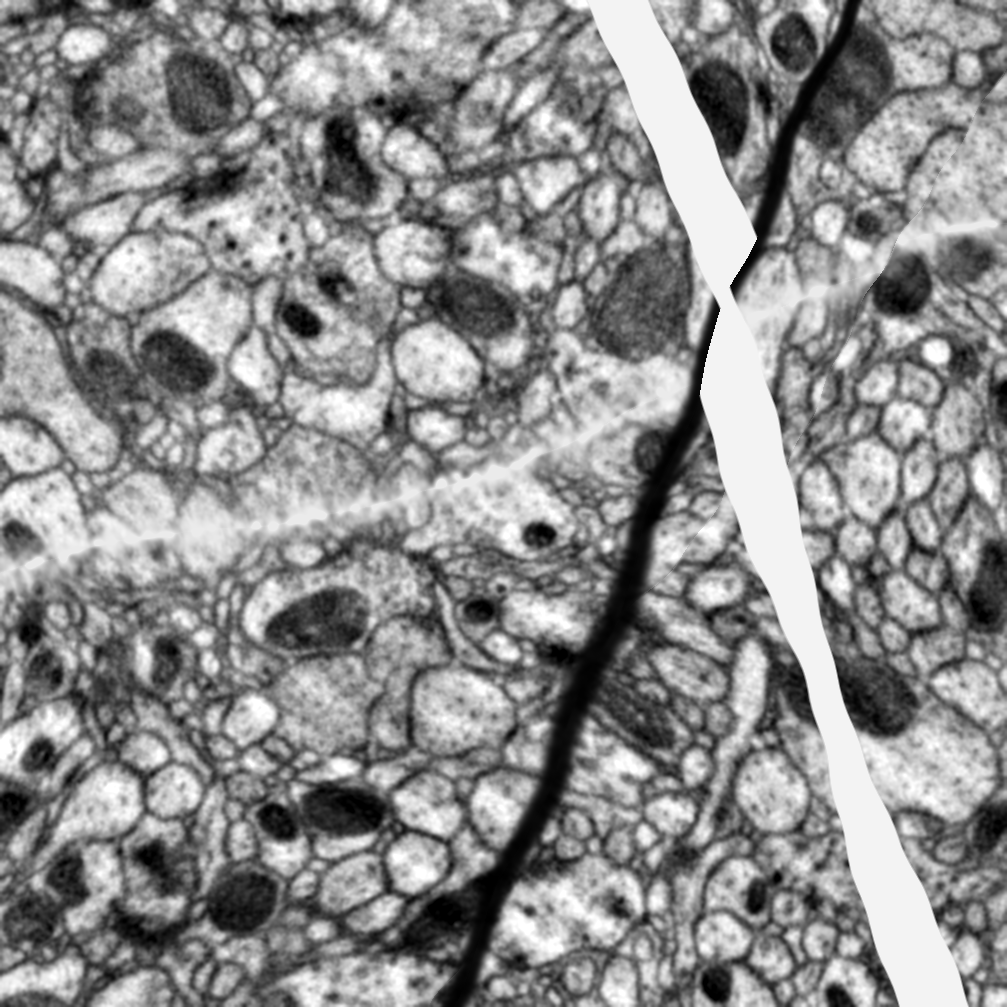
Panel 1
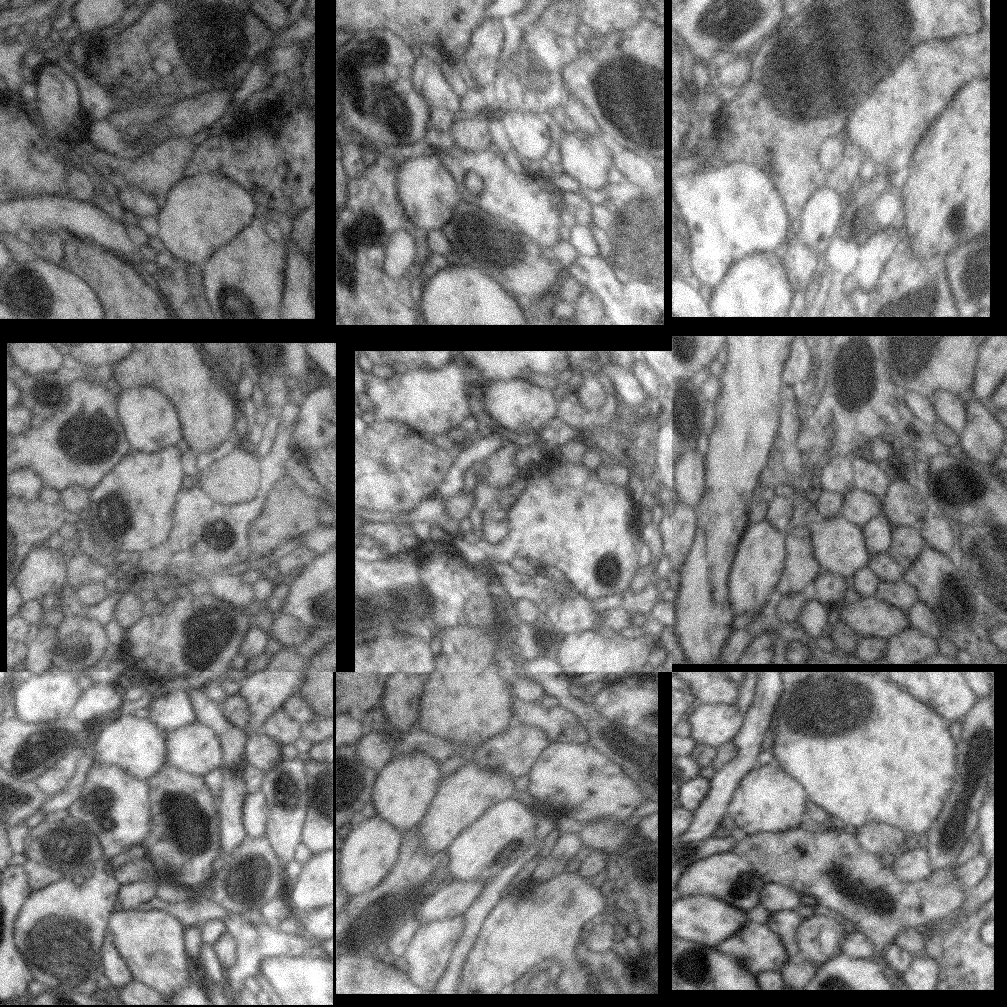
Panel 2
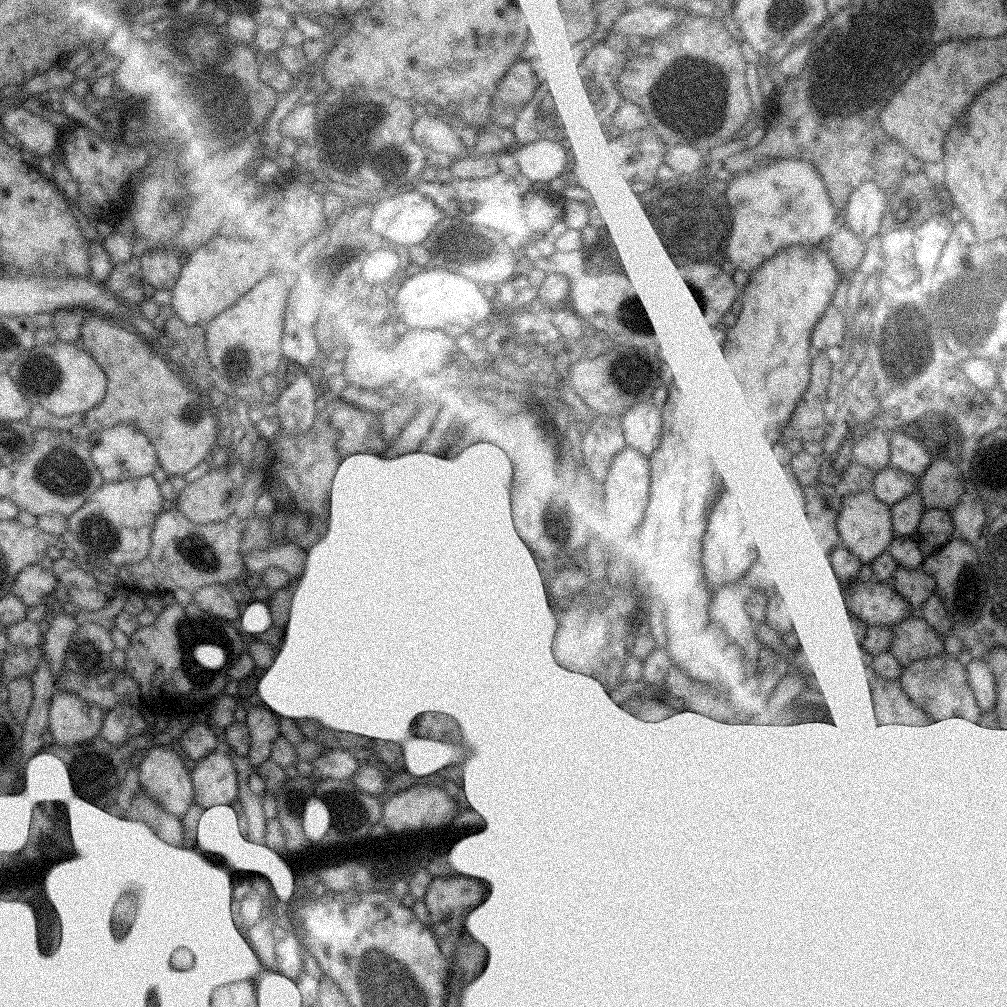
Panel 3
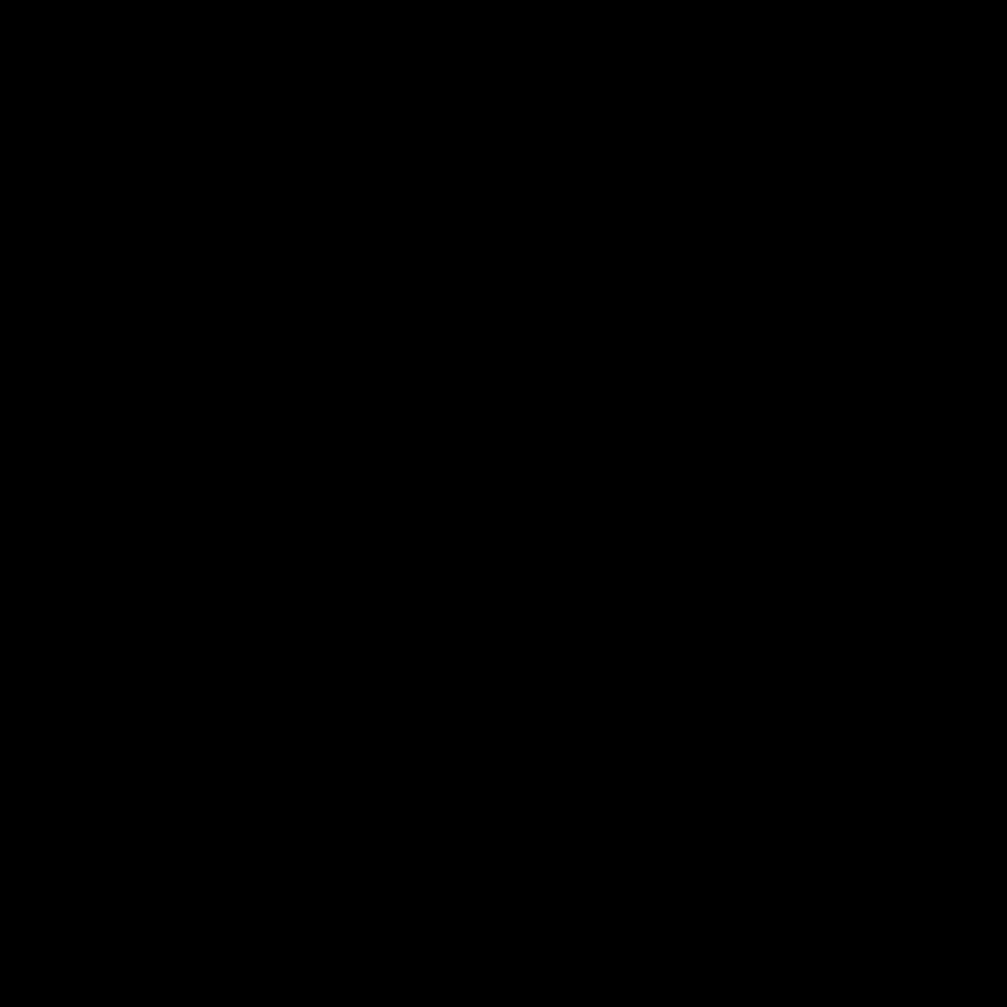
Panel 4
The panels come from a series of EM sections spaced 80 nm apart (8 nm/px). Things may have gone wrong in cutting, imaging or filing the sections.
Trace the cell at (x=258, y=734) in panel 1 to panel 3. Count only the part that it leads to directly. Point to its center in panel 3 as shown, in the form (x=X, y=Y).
(x=263, y=725)

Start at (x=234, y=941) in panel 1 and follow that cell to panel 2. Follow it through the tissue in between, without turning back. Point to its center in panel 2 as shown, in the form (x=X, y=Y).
(x=255, y=940)

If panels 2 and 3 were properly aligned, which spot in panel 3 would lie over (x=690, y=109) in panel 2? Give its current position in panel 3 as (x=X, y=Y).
(x=749, y=107)

